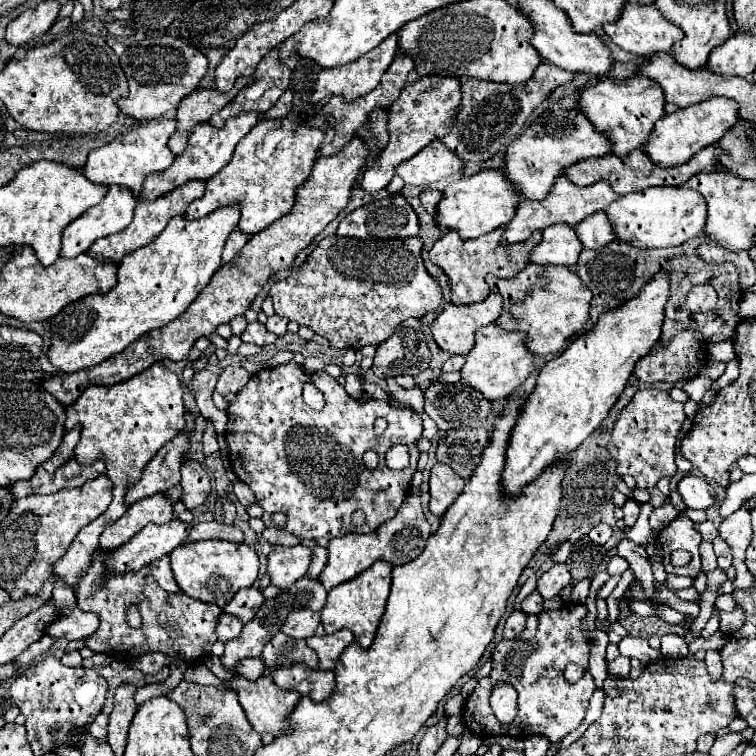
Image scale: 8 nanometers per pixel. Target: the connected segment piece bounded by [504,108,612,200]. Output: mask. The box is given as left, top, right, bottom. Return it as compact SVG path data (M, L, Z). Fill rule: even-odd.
M578 108L566 110L554 116L540 116L530 124L530 132L522 132L516 142L512 142L506 150L506 168L504 172L508 178L522 190L524 198L528 200L542 200L548 196L550 188L554 186L556 178L564 174L564 170L584 158L592 156L606 156L612 152L612 142L608 136L586 118L584 112Z

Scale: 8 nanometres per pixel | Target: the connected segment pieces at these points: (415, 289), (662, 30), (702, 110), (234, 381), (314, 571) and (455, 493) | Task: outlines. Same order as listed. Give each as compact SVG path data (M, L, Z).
M326 236L300 268L272 284L274 310L300 326L310 326L330 340L332 348L378 346L406 318L422 318L442 304L442 286L424 266L422 244L420 236L396 240Z
M626 4L622 10L622 16L618 22L604 26L604 32L626 52L632 52L636 56L654 56L658 52L670 52L670 48L684 38L684 32L676 28L672 22L664 20L660 10L650 4L650 6L638 6L638 4Z
M710 98L706 102L680 108L672 114L666 114L656 122L654 132L648 138L648 144L644 146L646 154L652 158L652 162L660 166L680 166L686 160L690 160L698 150L718 142L732 126L738 124L738 104L730 98Z
M228 366L220 376L218 376L218 384L216 384L216 392L226 396L228 392L240 392L244 388L244 384L250 380L250 374L240 366Z
M314 546L312 548L312 562L310 562L310 568L306 572L306 578L318 578L318 574L322 572L322 568L326 566L326 558L328 558L328 552L326 548L322 546Z
M434 464L430 474L430 512L442 516L448 506L462 494L466 480L460 478L450 466Z

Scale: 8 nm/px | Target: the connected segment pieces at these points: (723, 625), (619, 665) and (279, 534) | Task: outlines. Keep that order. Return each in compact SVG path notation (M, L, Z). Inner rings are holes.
M736 604L736 608L732 612L725 612L718 609L715 612L720 620L720 630L726 635L739 630L744 623L743 610L738 604Z
M618 656L616 660L612 660L608 664L608 672L612 676L618 676L618 678L628 678L628 672L630 672L630 658L624 658L624 656Z
M266 528L266 530L262 532L262 536L264 536L270 544L286 544L286 546L294 546L294 544L300 542L294 534L286 532L286 530L282 530L282 528Z

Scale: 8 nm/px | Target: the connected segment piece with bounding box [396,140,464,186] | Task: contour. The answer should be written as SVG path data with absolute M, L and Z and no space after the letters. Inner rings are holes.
M440 140L432 142L416 158L402 162L396 168L396 174L412 186L428 186L442 176L452 176L464 170L464 162L458 158L454 150L448 150Z

